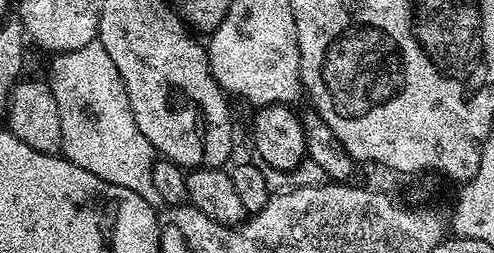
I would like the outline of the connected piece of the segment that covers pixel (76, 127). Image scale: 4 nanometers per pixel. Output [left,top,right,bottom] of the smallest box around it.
[50,40,159,208]

